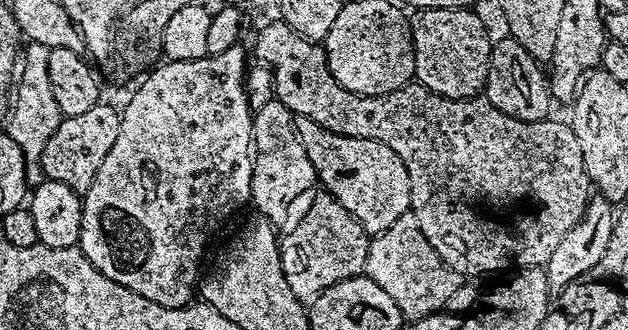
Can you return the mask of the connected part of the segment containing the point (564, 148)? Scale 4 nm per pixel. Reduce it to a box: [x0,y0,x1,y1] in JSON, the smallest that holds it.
[251,17,593,277]

